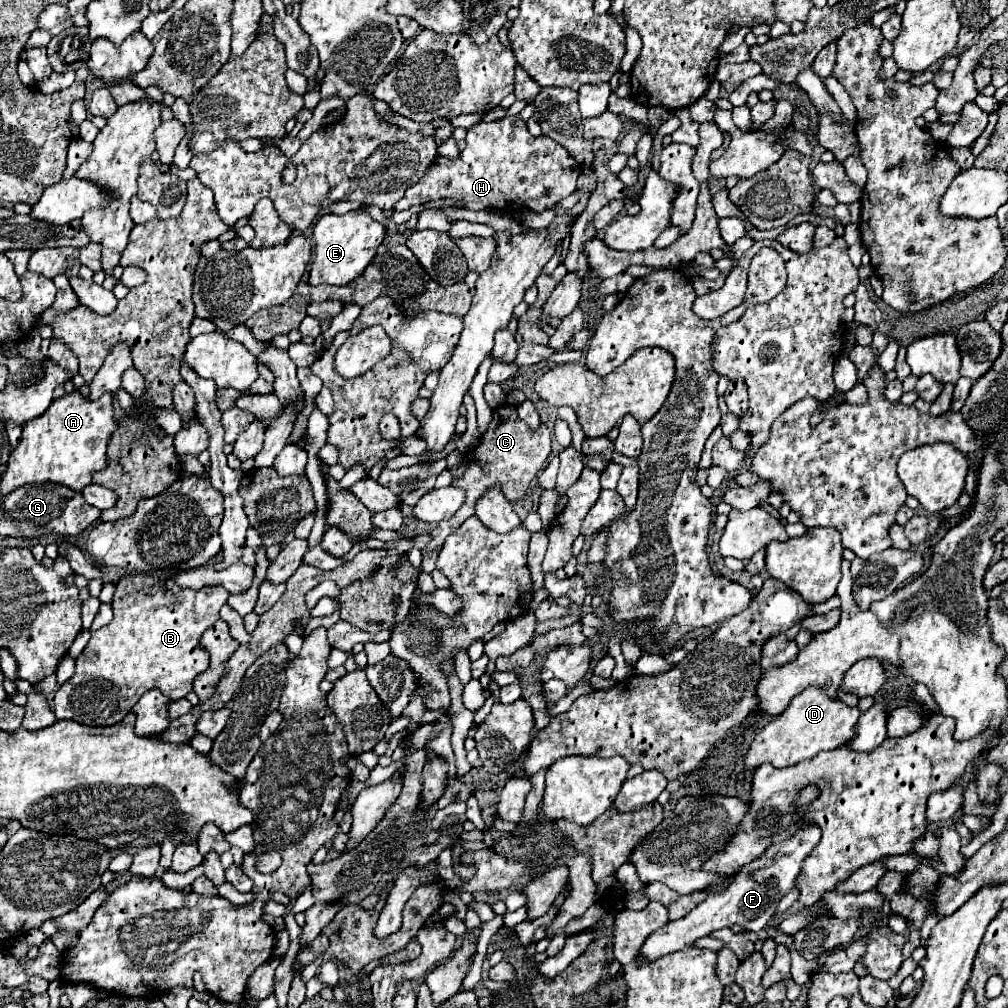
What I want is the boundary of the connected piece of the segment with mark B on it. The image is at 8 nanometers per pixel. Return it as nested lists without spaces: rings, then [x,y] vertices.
[[[125,575],[117,581],[117,591],[113,595],[113,621],[91,633],[91,639],[83,653],[77,657],[75,673],[69,681],[65,681],[53,697],[53,711],[57,719],[71,719],[83,725],[115,725],[119,723],[133,705],[141,699],[141,695],[149,689],[161,689],[163,695],[173,699],[183,699],[191,691],[193,679],[209,667],[209,655],[199,645],[201,633],[211,627],[219,619],[219,609],[227,603],[229,591],[221,589],[221,585],[203,587],[199,591],[183,589],[179,585],[159,579],[159,583],[151,587],[143,587],[139,575]]]

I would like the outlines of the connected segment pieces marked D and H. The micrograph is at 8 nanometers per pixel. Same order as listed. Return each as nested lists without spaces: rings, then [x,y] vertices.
[[[809,687],[799,693],[779,717],[761,729],[745,755],[745,767],[757,769],[765,761],[769,761],[773,767],[789,767],[815,757],[819,751],[841,747],[855,735],[859,715],[861,713],[857,707],[847,707],[837,699],[829,699],[821,689]]]
[[[513,115],[493,123],[477,123],[467,129],[467,147],[461,151],[461,157],[455,161],[437,157],[429,171],[397,201],[395,211],[421,207],[429,201],[455,199],[473,211],[487,209],[515,215],[517,211],[531,209],[539,213],[555,209],[557,203],[569,197],[575,191],[579,173],[581,165],[561,145],[545,135],[533,137],[525,121]]]

